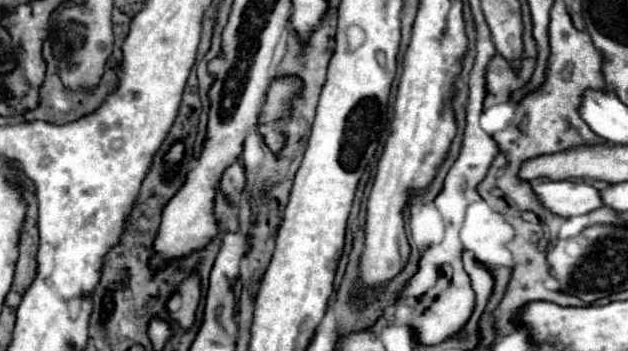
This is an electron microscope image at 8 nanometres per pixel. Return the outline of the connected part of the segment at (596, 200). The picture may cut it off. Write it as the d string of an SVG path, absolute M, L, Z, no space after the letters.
M542 182L534 186L540 202L554 214L570 218L604 206L600 190L588 182Z

